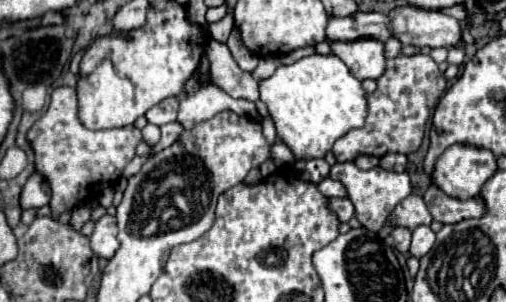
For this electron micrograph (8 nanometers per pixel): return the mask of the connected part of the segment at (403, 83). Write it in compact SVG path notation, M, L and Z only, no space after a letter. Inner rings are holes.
M398 55L394 59L386 61L386 73L378 79L378 89L374 93L368 95L368 117L362 129L354 129L348 135L344 135L342 139L338 139L334 143L332 153L336 155L336 161L354 161L358 155L374 155L374 157L382 157L390 151L394 153L414 153L422 139L424 139L424 131L426 131L426 121L432 115L432 109L436 107L438 99L442 97L446 89L446 79L444 75L438 71L438 65L432 61L430 55Z

